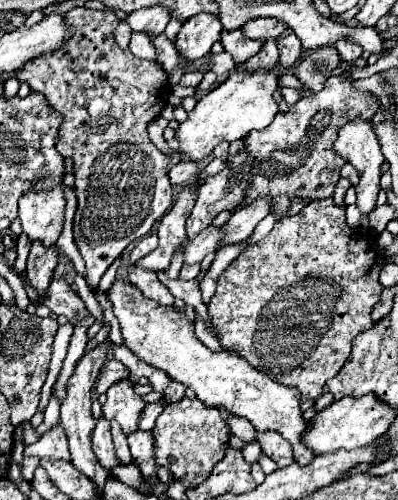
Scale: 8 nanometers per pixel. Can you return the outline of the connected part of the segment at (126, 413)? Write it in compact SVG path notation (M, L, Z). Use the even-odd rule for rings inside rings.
M130 379L124 383L112 385L108 391L108 401L102 405L104 417L110 421L116 421L122 427L124 435L132 435L138 431L138 423L144 413L144 399L134 393Z

